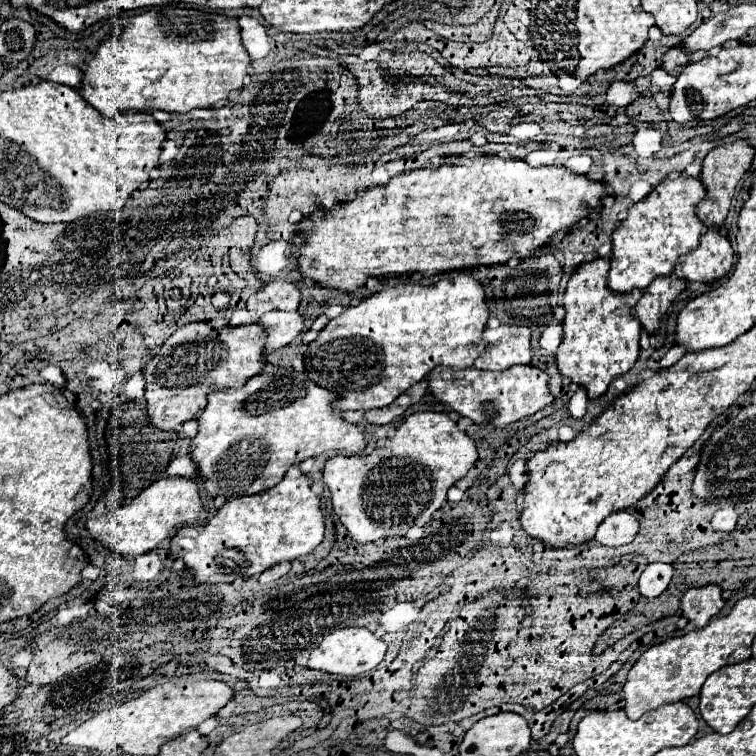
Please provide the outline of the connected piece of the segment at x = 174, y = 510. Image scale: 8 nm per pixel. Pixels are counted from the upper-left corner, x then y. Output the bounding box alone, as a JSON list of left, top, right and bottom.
[86,476,208,558]

